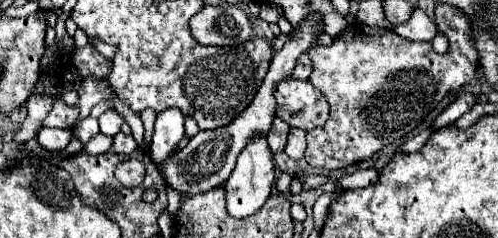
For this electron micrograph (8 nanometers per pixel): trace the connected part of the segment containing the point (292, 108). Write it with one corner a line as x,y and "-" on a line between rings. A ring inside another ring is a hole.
283,79
275,83
273,95
277,99
275,117
289,123
289,127
315,129
325,125
329,117
329,105
321,91
317,91
309,81

